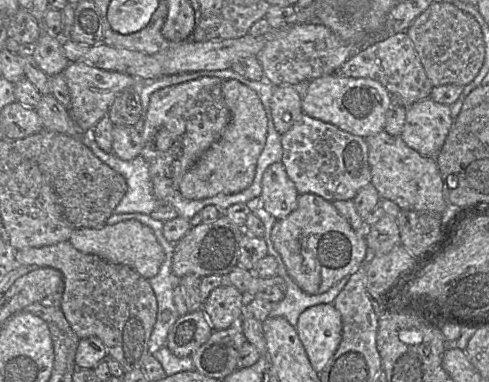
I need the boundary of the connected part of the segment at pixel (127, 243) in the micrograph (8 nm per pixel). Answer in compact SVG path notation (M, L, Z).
M137 220L106 224L101 228L76 228L69 242L83 253L96 255L111 263L128 265L146 279L154 277L165 260L165 252L152 229Z

